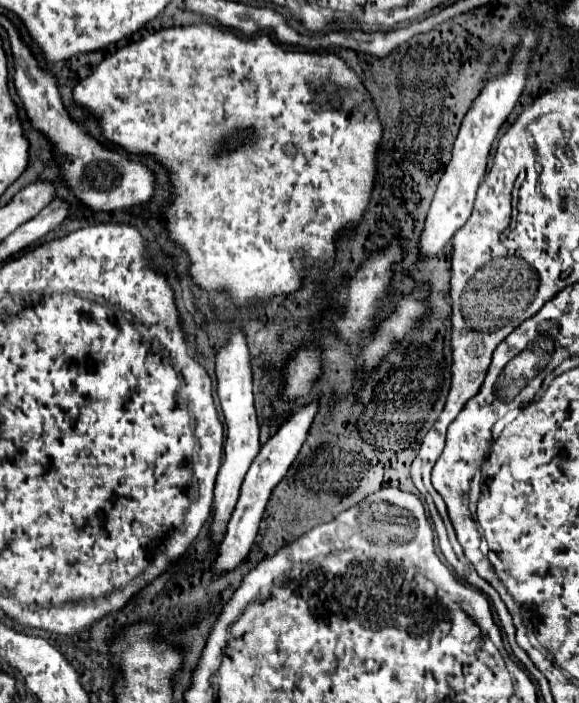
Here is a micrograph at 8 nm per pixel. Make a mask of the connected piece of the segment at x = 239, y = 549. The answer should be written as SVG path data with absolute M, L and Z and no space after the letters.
M309 404L307 408L299 410L297 414L293 414L279 430L277 434L273 434L267 444L261 446L259 454L255 456L251 468L247 470L245 474L245 480L243 480L243 486L241 486L241 494L239 494L239 500L237 500L237 506L235 506L235 512L231 516L231 522L229 522L229 528L227 528L227 536L225 540L221 542L219 546L219 554L211 566L211 570L215 574L227 574L227 572L233 572L245 558L247 554L251 552L251 546L255 542L255 536L257 536L257 530L259 530L259 520L261 520L261 514L265 510L265 504L267 504L267 498L271 494L271 490L279 484L279 480L287 474L291 462L295 460L301 444L305 442L305 436L307 436L307 430L313 422L313 416L317 412L317 404Z

